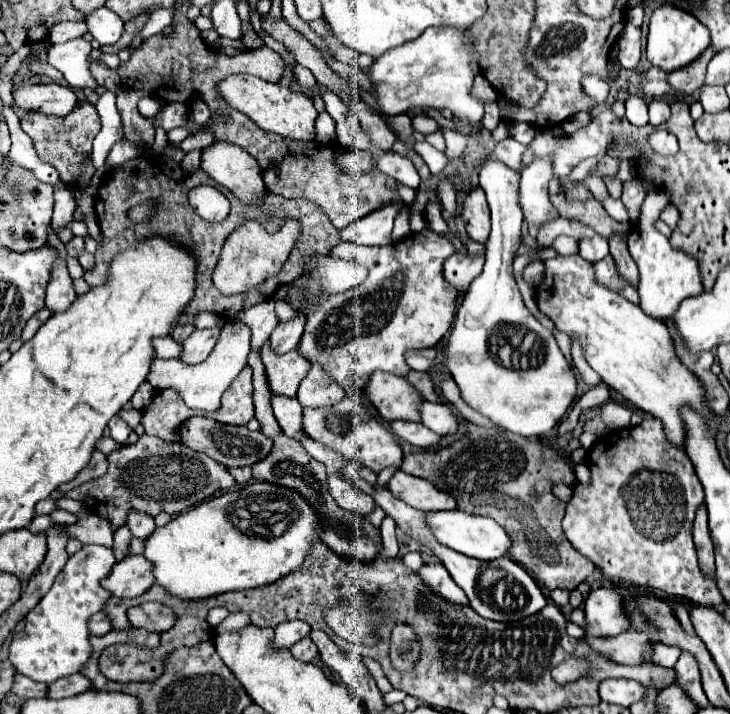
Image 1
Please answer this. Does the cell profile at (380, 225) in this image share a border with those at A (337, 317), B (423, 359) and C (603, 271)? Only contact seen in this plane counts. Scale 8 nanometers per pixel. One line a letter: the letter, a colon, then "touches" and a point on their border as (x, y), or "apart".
A: touches (369, 245)
B: apart
C: apart

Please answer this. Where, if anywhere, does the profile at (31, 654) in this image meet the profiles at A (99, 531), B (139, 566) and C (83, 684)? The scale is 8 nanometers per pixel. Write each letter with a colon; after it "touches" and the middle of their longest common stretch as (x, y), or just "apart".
A: touches (98, 544)
B: touches (105, 577)
C: touches (61, 677)

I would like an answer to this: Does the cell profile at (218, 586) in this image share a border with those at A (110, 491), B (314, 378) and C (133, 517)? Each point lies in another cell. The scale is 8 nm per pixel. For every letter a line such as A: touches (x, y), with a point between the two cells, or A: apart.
A: touches (200, 502)
B: apart
C: touches (150, 534)

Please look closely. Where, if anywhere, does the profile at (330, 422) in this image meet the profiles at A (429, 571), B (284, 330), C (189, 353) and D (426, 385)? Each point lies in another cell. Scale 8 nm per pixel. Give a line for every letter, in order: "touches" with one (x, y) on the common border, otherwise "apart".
A: apart
B: apart
C: apart
D: apart

